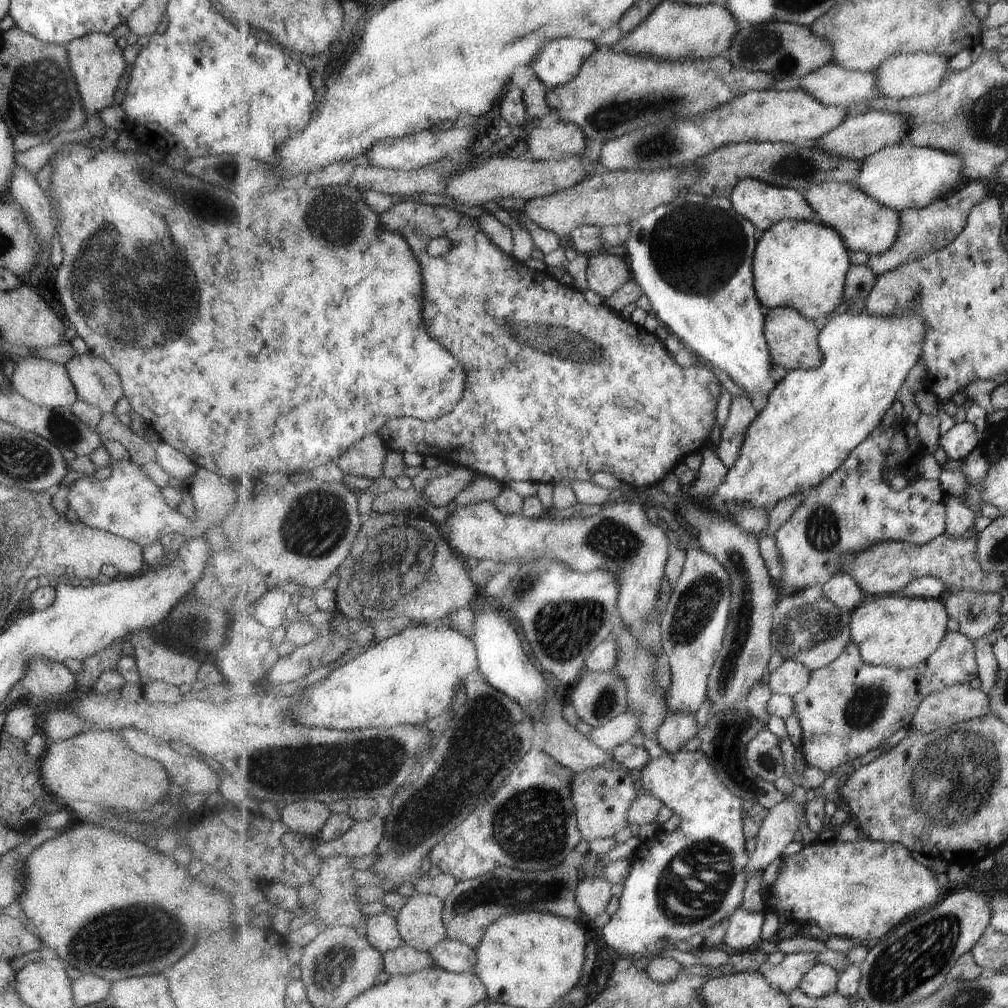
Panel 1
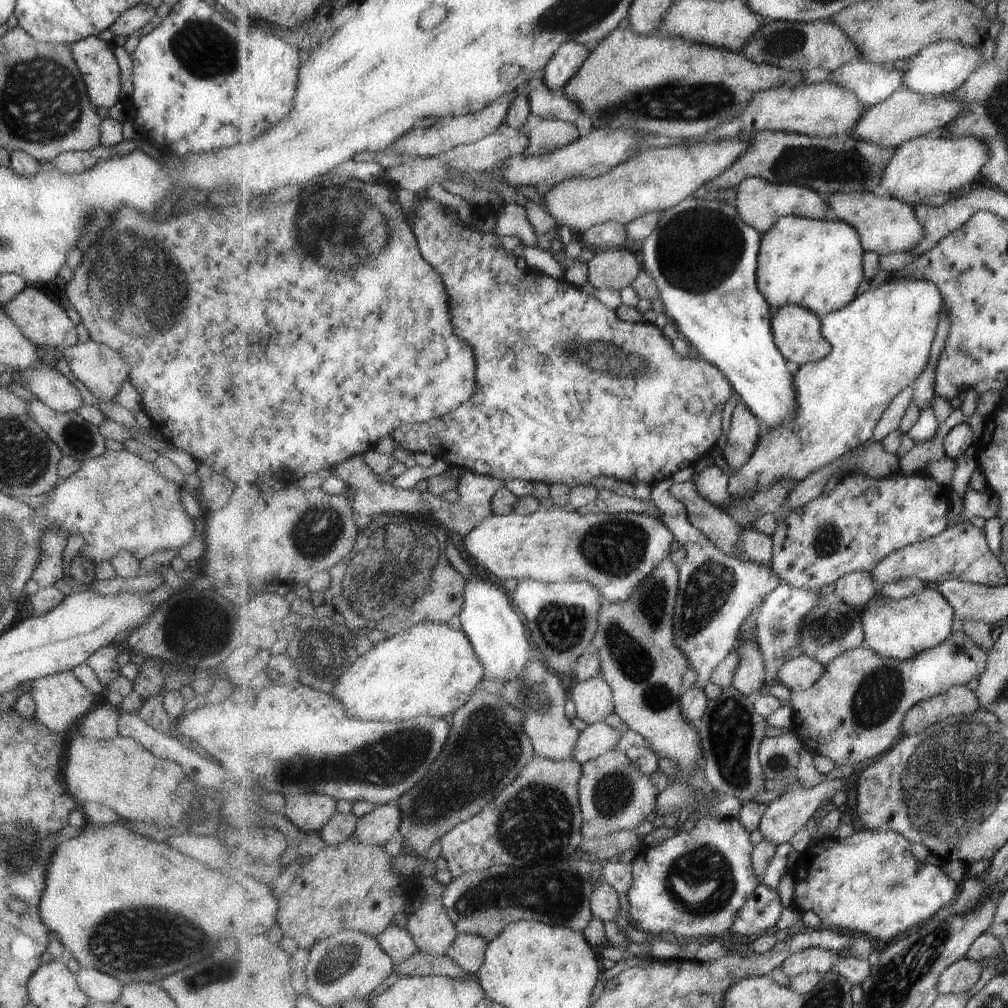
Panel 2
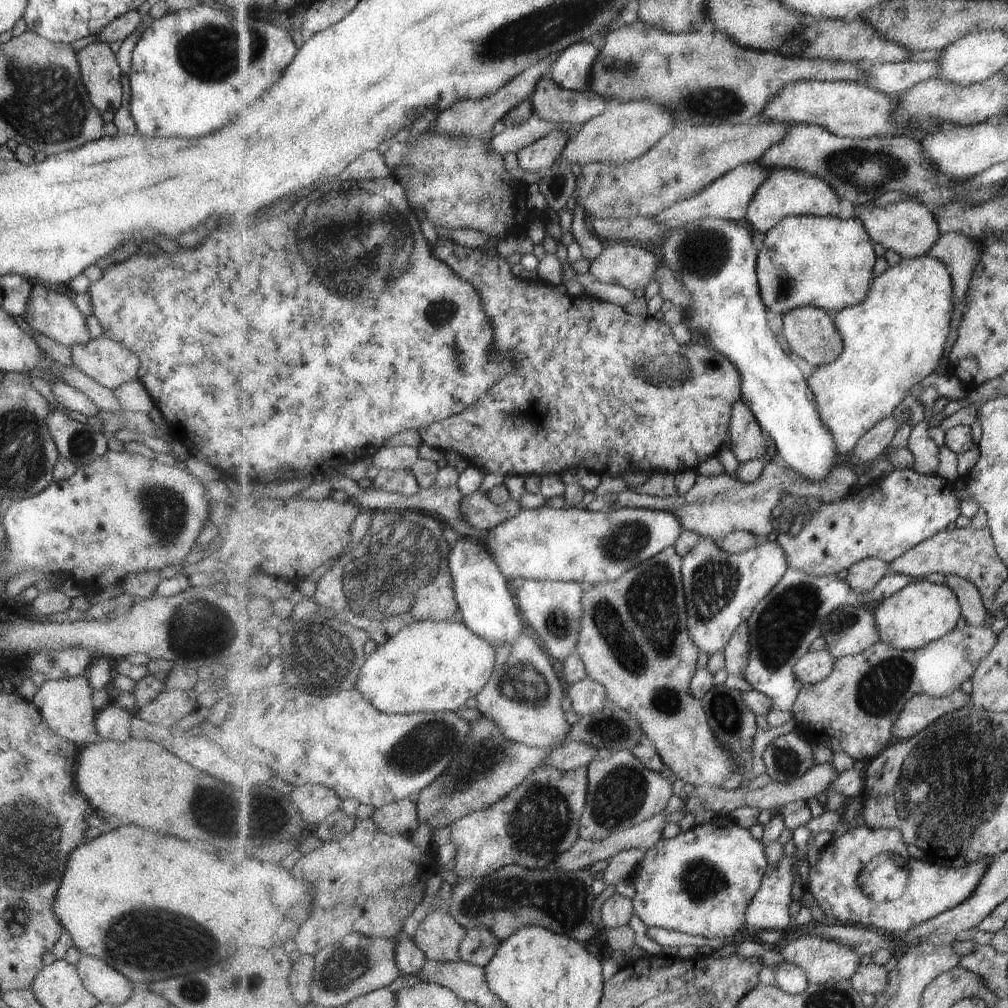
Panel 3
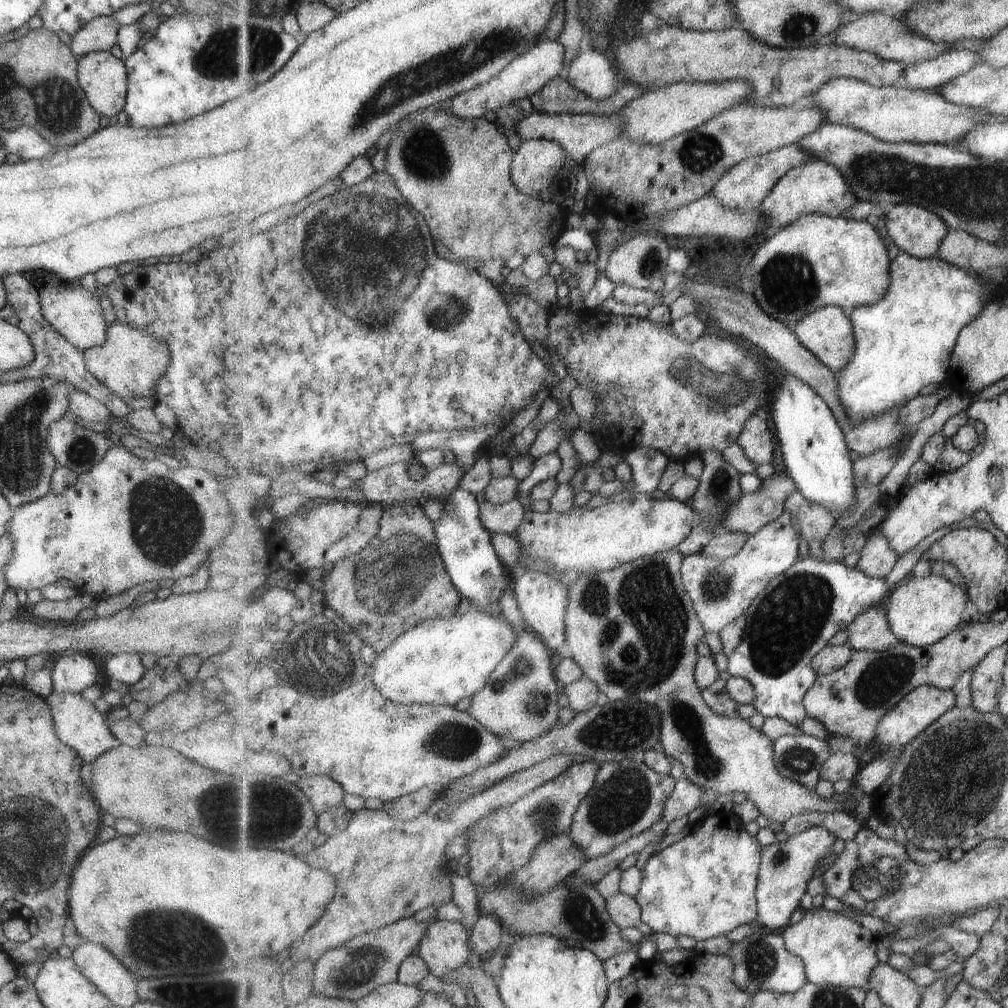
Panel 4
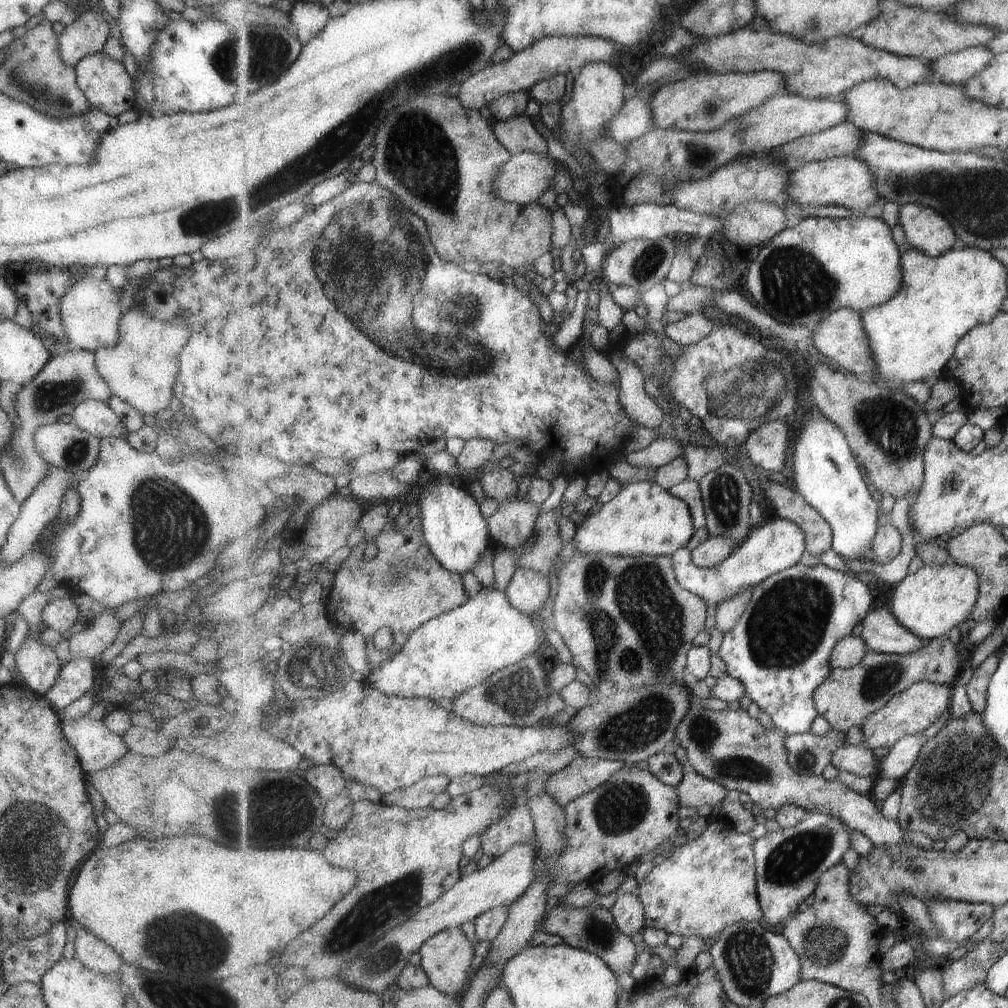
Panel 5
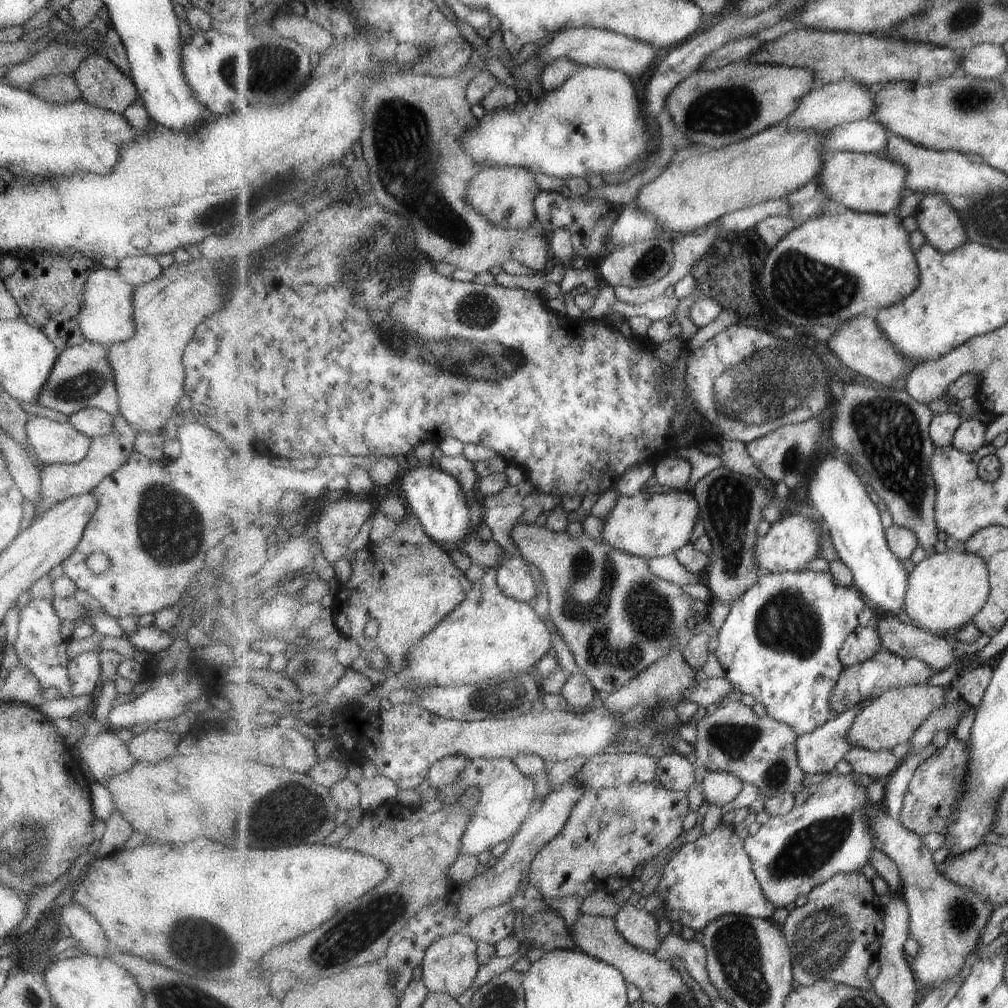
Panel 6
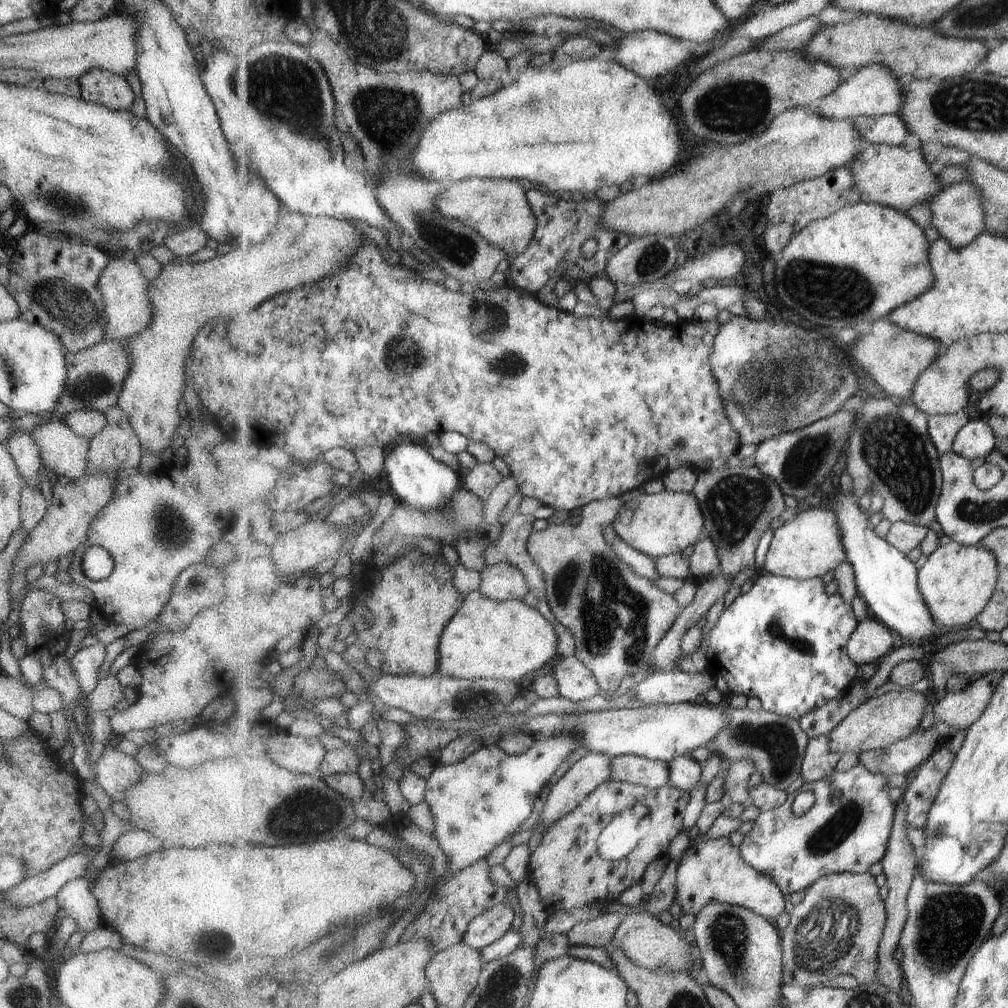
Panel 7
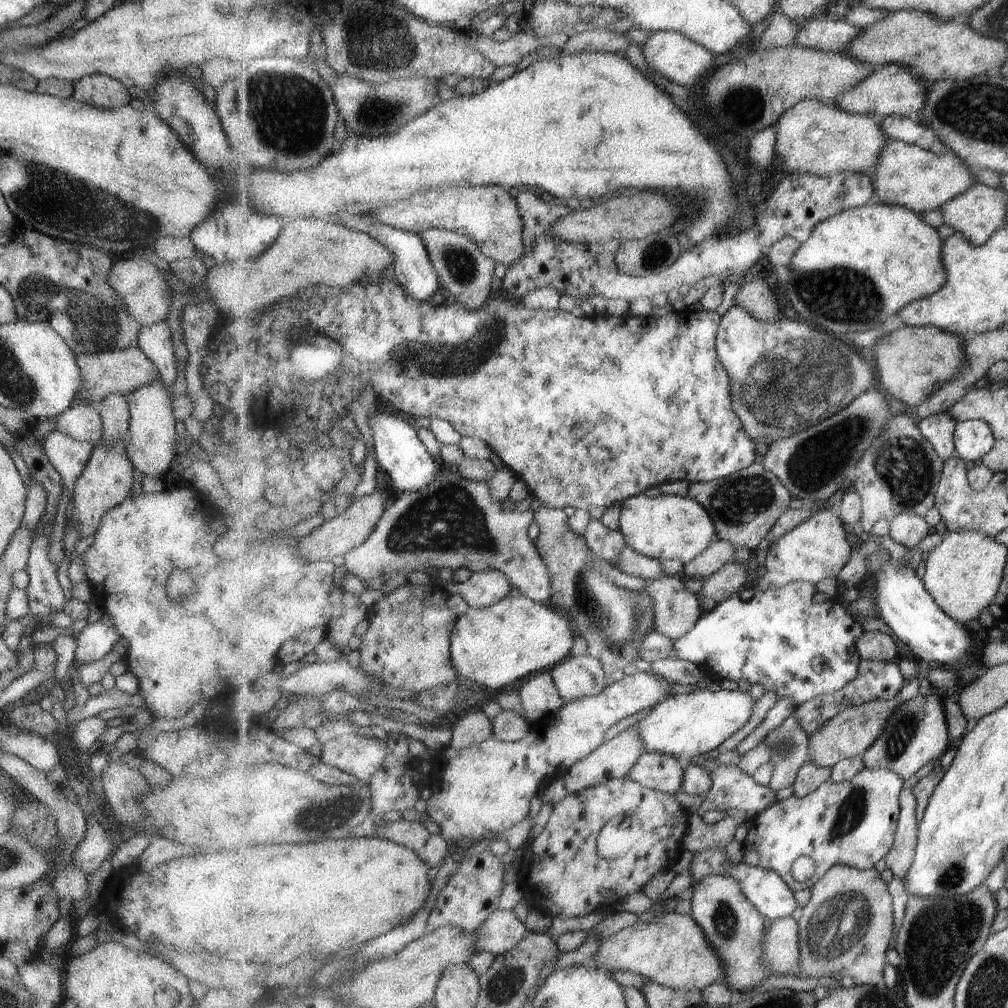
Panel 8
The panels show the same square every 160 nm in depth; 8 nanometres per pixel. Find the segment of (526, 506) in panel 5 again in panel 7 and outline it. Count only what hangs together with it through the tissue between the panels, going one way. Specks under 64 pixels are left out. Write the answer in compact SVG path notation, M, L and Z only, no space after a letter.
M619 497L589 503L584 509L584 519L578 525L572 526L567 522L563 525L550 526L549 529L545 530L545 532L534 531L534 534L528 542L528 551L530 552L530 555L544 572L546 602L548 603L548 606L552 610L552 613L557 617L560 624L566 626L573 633L576 642L575 655L595 673L597 682L600 684L600 688L611 694L619 693L619 684L623 682L623 678L627 678L627 676L639 678L651 669L657 645L664 639L664 636L672 630L673 623L676 622L676 618L679 612L681 612L681 609L679 609L677 602L671 593L662 591L652 580L646 579L641 575L637 575L624 560L621 560L621 557L614 549L613 544L609 545L605 542L605 538L603 538L603 530L605 530L609 524L613 524L616 521L619 511L623 508L625 503L626 502L623 502Z

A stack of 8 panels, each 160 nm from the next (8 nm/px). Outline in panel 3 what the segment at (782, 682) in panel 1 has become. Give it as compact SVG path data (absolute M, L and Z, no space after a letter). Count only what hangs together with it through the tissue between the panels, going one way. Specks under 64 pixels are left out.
M828 649L817 652L809 652L801 658L796 666L796 674L804 681L804 684L818 684L832 676L837 664L837 656L833 656Z

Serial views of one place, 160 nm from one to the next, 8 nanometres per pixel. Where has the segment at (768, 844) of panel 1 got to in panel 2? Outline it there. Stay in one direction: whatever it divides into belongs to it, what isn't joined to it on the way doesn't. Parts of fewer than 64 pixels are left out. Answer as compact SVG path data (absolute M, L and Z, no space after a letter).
M841 778L829 782L823 781L812 789L796 786L793 787L791 791L783 793L773 802L767 804L767 810L762 818L762 823L759 825L759 828L764 834L764 838L774 842L776 845L791 842L793 836L795 836L801 828L805 828L805 824L807 824L811 818L818 818L820 815L819 806L823 804L823 800L828 799L829 802L831 798L833 798L833 794L837 794L840 790L846 792L845 788L847 786L845 785L845 780L845 778Z

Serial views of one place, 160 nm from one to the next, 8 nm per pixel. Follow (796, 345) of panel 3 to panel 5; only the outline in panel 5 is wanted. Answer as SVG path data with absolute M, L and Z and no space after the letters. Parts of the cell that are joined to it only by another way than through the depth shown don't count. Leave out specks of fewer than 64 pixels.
M841 309L825 317L820 322L820 325L812 331L812 337L809 342L845 372L849 371L859 376L859 374L867 374L876 370L876 360L867 330L864 328L864 320L856 310Z

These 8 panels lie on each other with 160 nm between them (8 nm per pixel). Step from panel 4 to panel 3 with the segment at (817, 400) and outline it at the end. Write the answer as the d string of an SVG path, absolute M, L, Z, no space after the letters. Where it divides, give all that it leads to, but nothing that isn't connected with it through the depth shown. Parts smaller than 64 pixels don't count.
M705 218L683 227L672 229L667 233L667 240L662 246L661 263L679 278L679 282L693 296L693 306L687 314L688 324L693 330L699 330L707 336L709 344L719 352L731 358L733 364L740 369L743 380L743 400L754 411L763 431L769 434L776 446L778 454L787 465L797 470L811 482L823 484L833 476L838 467L840 453L837 452L837 440L821 418L817 396L805 379L801 368L791 360L788 352L775 336L774 328L769 328L767 309L762 300L757 278L758 256L751 232L739 224L730 224L729 220Z

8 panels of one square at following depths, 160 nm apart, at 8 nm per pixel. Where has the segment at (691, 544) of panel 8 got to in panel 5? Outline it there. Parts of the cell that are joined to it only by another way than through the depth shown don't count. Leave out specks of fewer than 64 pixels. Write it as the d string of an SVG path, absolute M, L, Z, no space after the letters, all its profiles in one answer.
M644 480L634 482L626 487L621 487L621 491L608 503L577 526L573 545L575 553L581 554L606 554L614 557L638 557L641 555L662 557L672 557L678 550L688 546L689 541L695 534L693 526L692 509L682 499L673 496L668 490L665 490L656 480Z

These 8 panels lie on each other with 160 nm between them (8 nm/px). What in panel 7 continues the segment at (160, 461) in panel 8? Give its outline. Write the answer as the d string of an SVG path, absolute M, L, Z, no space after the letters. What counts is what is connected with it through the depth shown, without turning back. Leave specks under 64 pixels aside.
M289 210L280 216L277 232L269 236L263 244L233 248L229 254L217 254L209 260L190 263L184 258L175 258L162 265L159 274L152 278L146 290L150 302L152 317L145 328L125 340L125 350L129 354L129 376L125 376L116 406L127 415L133 432L137 435L142 454L158 455L166 448L177 434L177 427L182 420L177 412L179 396L184 387L184 362L196 332L213 318L233 318L235 312L251 312L263 300L273 298L279 292L293 290L297 286L321 280L329 275L338 275L348 266L348 260L356 256L364 244L365 235L345 220L330 216L309 216Z

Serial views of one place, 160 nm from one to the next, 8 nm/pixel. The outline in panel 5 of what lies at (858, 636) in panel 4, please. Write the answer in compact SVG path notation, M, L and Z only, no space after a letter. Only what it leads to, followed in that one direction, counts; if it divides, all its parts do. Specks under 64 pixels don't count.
M887 601L877 603L861 625L859 636L868 644L869 650L878 653L904 655L920 651L930 643L909 632L892 613Z

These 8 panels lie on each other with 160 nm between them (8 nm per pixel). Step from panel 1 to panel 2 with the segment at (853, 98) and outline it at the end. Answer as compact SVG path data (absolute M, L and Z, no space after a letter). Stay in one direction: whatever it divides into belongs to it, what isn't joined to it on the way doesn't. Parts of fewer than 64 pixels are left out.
M853 60L830 71L829 81L854 92L862 104L869 108L887 101L895 91L903 88L904 74L905 71L896 71L890 65Z

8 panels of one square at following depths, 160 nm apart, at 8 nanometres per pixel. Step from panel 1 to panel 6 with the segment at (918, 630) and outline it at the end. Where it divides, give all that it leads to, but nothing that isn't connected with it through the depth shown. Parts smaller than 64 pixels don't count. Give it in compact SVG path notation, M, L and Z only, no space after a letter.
M955 545L948 551L928 557L917 565L909 576L909 592L905 598L904 613L927 631L940 634L959 630L973 620L987 606L990 596L988 565L975 554Z

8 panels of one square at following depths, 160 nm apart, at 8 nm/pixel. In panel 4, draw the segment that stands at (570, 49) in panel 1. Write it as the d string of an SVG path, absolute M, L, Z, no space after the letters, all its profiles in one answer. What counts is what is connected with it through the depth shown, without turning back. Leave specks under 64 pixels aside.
M595 49L579 50L566 68L563 78L596 101L608 99L619 90L617 71Z

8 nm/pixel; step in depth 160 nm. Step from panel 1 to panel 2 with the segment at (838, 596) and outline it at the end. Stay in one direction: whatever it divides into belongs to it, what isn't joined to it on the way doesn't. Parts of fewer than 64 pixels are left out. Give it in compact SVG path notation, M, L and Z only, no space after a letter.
M868 571L845 575L834 584L834 593L848 605L864 609L873 597L880 595L880 587Z

